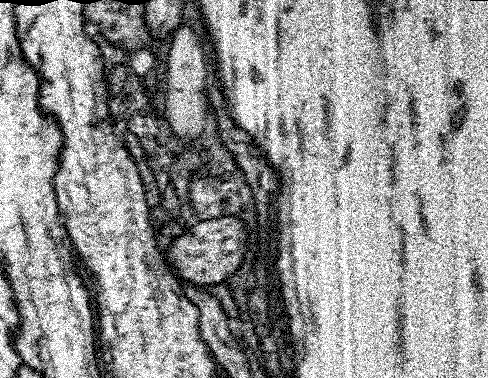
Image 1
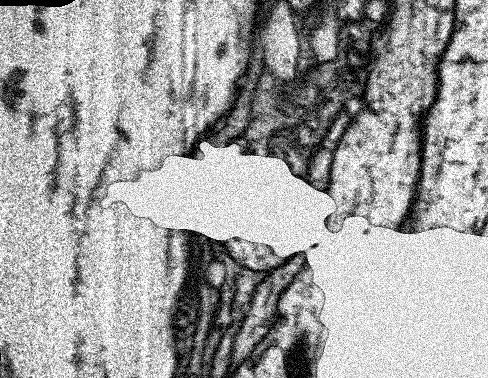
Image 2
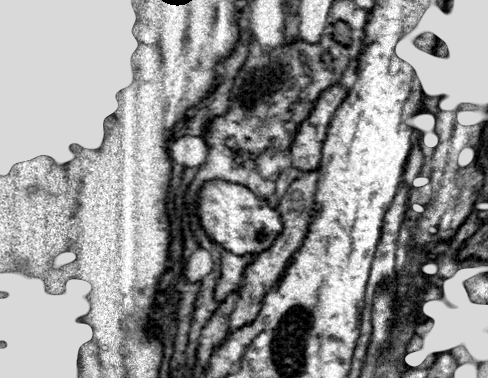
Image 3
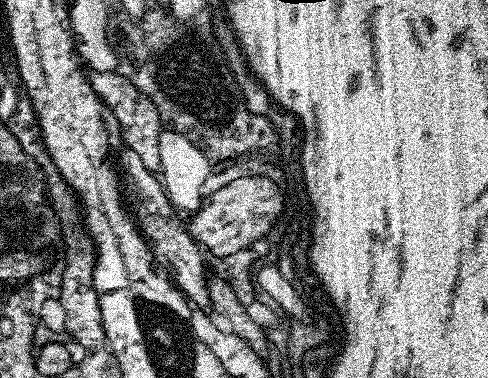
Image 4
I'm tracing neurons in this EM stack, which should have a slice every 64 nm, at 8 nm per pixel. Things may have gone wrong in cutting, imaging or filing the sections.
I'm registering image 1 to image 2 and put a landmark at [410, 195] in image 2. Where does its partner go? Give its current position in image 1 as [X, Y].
[63, 208]

